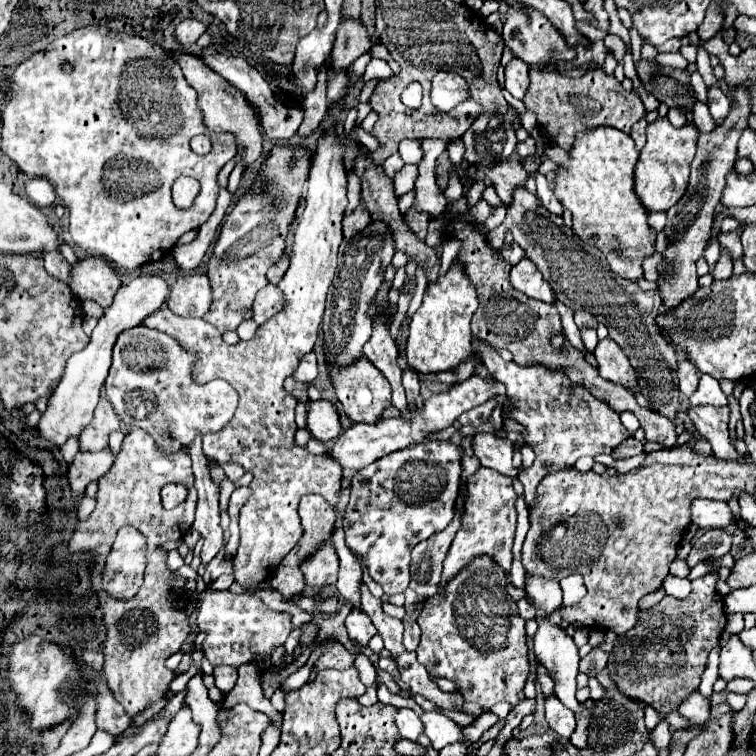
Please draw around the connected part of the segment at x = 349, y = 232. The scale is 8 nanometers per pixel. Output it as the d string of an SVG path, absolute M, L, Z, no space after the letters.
M360 202L342 222L342 230L344 230L344 238L350 238L354 234L358 234L358 230L362 230L368 222L370 222L370 212L366 208L364 202Z

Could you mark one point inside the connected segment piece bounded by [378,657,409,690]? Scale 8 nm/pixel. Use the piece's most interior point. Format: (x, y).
(387, 664)

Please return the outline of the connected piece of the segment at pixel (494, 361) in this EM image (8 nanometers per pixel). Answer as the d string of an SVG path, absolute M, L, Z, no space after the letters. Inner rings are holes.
M474 340L474 350L482 352L484 366L490 376L506 386L506 402L512 408L506 410L506 418L524 426L524 442L528 442L536 454L534 464L520 470L518 480L524 484L526 506L536 504L536 488L540 480L556 470L572 468L582 456L610 454L622 440L630 438L630 432L622 426L620 414L614 412L604 400L592 396L584 386L574 384L564 370L552 370L546 366L518 366L514 361L504 362L486 342Z

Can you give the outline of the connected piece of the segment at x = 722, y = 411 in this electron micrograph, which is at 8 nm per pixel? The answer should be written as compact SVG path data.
M694 406L692 412L688 412L688 414L690 414L698 434L712 444L714 456L718 456L722 460L744 460L746 458L730 442L730 434L728 434L730 408L728 406L722 406L722 408Z

